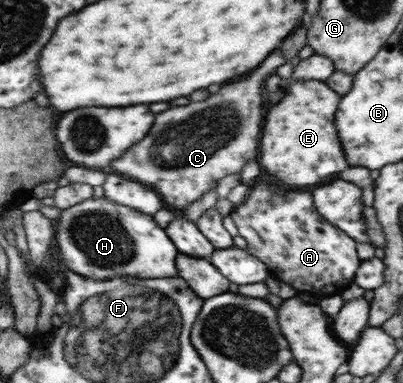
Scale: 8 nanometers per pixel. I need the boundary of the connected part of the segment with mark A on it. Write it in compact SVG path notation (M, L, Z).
M263 180L249 188L245 201L233 207L230 216L239 234L247 239L247 250L267 264L272 276L299 292L330 297L340 295L355 282L355 274L363 263L363 258L359 258L359 242L317 214L307 192L285 190Z

